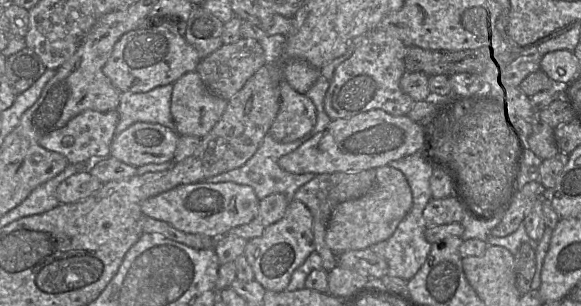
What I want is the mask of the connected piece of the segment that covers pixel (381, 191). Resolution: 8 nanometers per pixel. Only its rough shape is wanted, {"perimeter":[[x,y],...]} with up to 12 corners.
{"perimeter":[[375,168],[363,196],[332,211],[335,254],[388,239],[412,206],[405,176]]}

